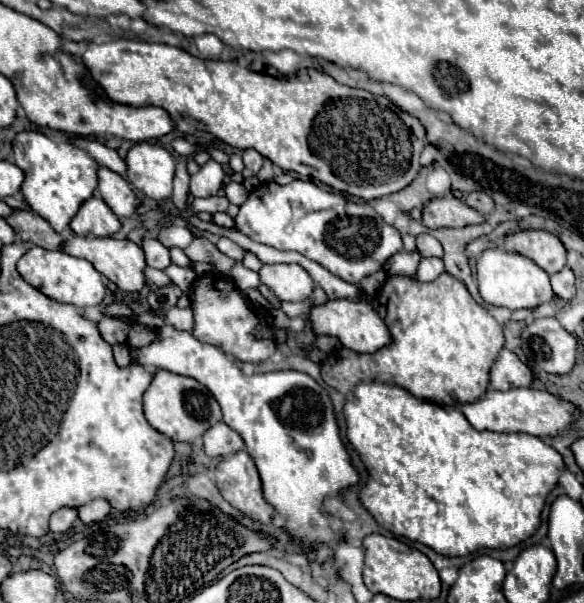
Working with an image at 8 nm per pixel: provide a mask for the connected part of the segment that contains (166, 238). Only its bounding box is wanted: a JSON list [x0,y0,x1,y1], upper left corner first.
[158,225,192,249]

